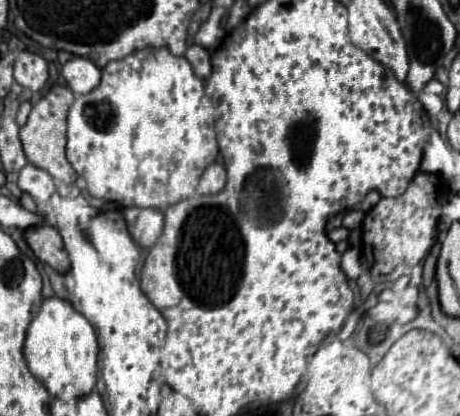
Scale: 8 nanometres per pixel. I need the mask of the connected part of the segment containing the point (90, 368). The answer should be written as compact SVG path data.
M58 296L44 298L40 312L30 322L24 342L24 356L30 372L40 378L52 396L62 400L84 396L92 392L96 384L96 362L98 362L98 340L92 324L74 310L68 300Z

